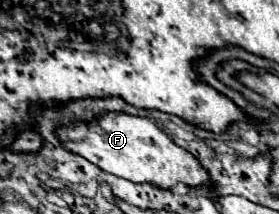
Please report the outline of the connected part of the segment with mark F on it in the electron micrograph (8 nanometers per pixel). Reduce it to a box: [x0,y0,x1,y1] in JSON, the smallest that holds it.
[58,113,212,189]

